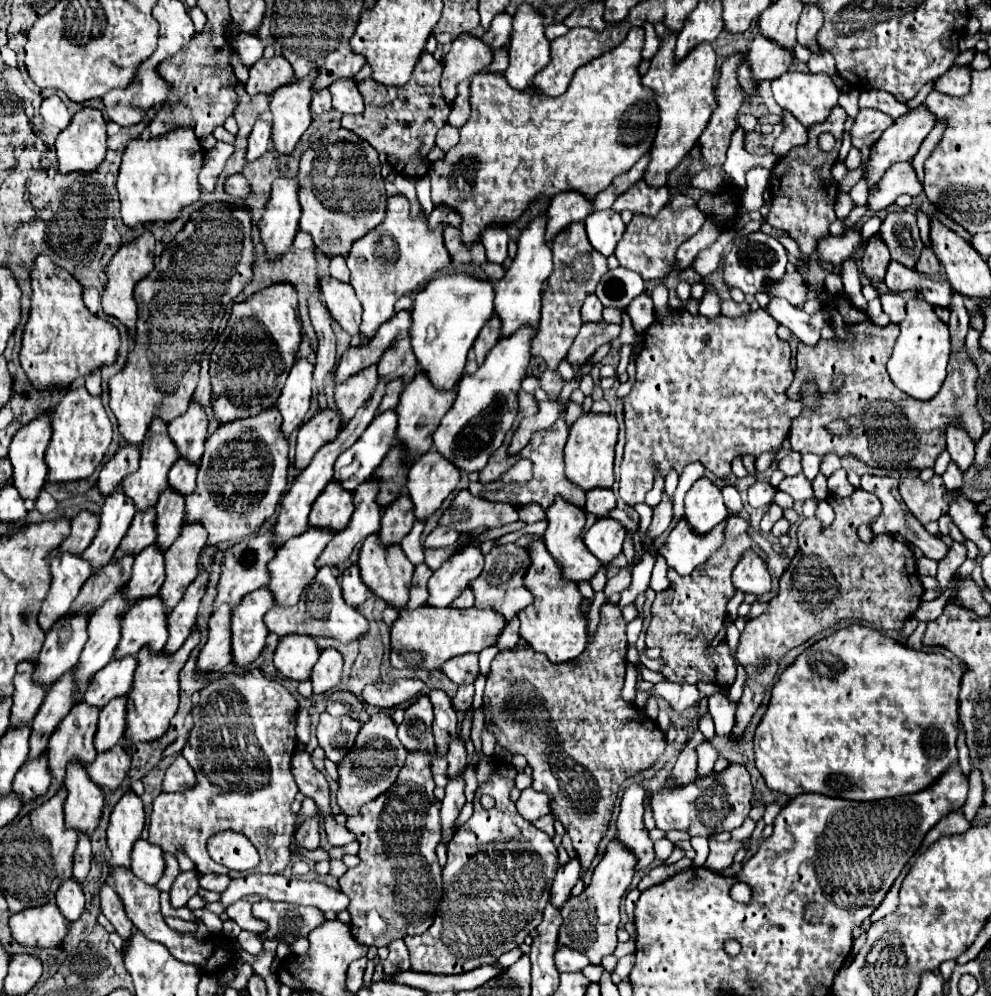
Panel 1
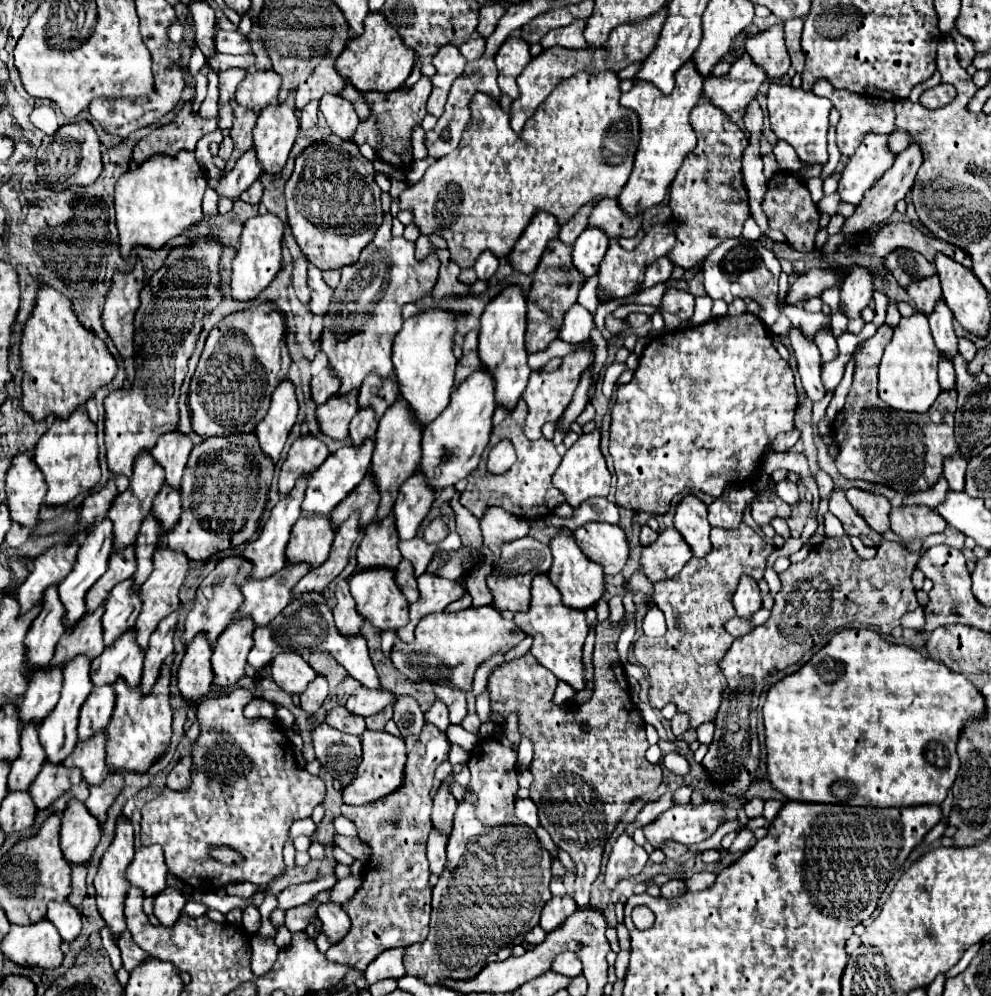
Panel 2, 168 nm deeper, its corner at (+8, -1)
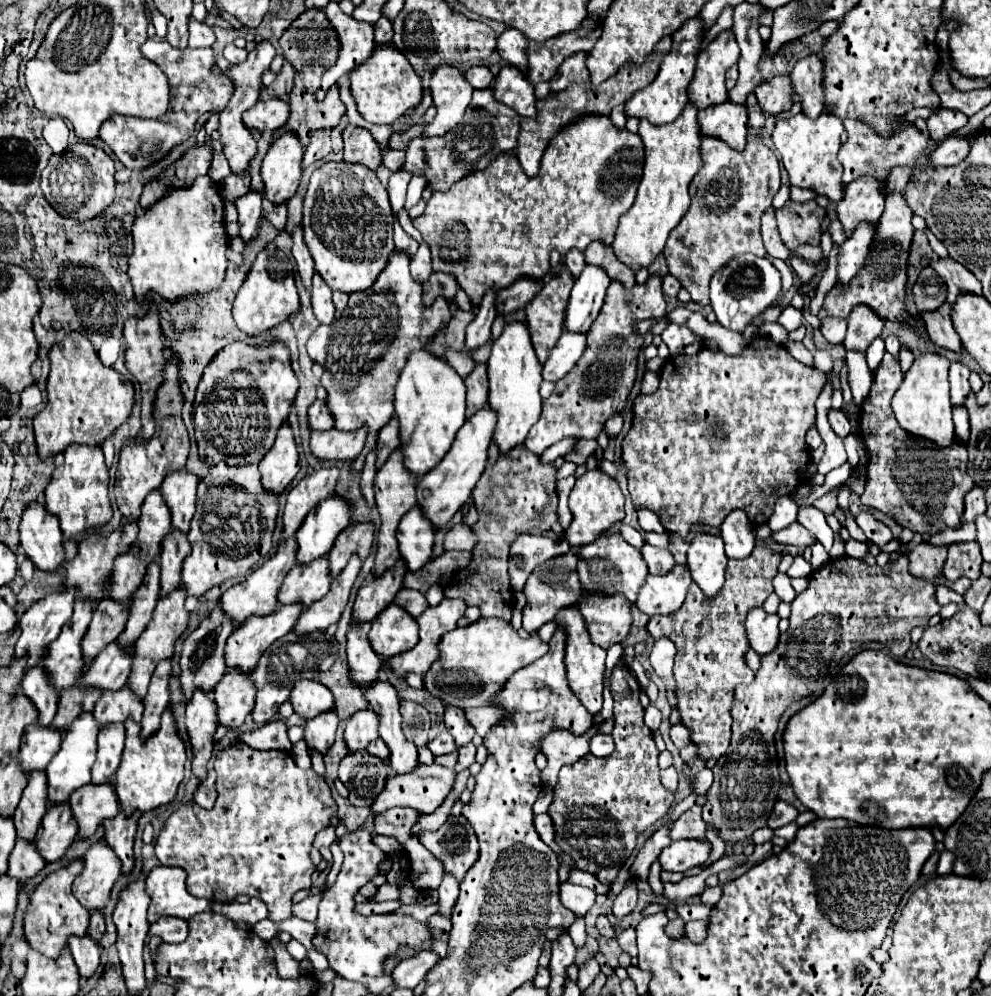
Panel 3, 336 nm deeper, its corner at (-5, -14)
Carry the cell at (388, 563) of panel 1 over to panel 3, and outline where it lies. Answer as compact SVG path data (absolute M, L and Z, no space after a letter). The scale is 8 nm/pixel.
M391 602L377 618L371 622L369 642L373 650L385 658L391 658L399 652L411 650L419 642L419 626L411 614Z

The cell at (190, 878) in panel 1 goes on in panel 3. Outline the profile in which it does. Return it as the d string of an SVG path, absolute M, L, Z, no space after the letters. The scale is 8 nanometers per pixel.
M161 918L155 924L151 924L149 934L161 936L163 942L179 944L179 942L185 942L185 938L189 934L189 924L183 918Z

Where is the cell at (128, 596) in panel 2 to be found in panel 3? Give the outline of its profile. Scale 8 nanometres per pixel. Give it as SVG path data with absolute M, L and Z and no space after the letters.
M119 640L107 644L93 660L89 674L85 676L85 686L97 686L103 690L119 690L127 684L135 648L123 650Z

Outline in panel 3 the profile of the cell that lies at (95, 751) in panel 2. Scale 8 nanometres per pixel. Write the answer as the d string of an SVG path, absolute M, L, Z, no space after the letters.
M111 782L85 784L71 794L69 802L79 824L77 836L81 838L91 836L105 818L115 818L119 812L119 800Z

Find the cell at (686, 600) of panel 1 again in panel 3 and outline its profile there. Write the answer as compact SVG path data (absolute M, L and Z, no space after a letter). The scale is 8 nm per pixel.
M755 548L751 556L743 560L729 560L727 580L717 596L707 598L693 582L679 610L667 616L649 618L649 634L653 638L669 636L677 646L673 666L673 678L677 682L677 710L681 712L681 722L691 728L691 740L699 746L699 756L705 760L719 758L729 748L733 686L753 682L753 670L747 668L743 658L749 650L745 616L749 608L761 606L773 592L771 580L777 574L779 562L779 552L769 548Z

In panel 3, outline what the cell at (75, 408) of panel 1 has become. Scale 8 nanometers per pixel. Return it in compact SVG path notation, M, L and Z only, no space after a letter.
M71 444L63 452L63 464L53 470L51 482L45 488L45 508L61 522L65 540L75 540L87 528L99 528L111 518L109 502L109 470L101 446Z

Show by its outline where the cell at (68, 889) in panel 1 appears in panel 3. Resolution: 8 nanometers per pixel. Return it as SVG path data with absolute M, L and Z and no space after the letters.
M89 934L85 936L69 936L69 950L73 954L73 960L79 968L79 974L83 978L89 978L95 974L97 966L99 966L99 946L97 942L93 942L89 938Z

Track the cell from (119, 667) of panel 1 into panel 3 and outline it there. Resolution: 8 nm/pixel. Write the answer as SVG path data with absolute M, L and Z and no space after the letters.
M121 722L105 724L99 728L99 738L97 738L97 762L93 766L93 782L109 782L115 778L115 770L121 762L121 752L123 752L123 742L125 742L125 728Z

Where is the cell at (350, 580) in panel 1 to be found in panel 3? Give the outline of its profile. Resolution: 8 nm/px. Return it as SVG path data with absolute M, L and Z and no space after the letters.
M353 622L347 632L347 660L351 680L359 686L367 686L369 682L377 680L381 668L381 656L371 648L367 634L369 622Z

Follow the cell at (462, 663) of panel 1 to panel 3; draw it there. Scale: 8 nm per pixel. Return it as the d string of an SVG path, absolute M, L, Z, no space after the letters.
M455 706L445 708L445 726L447 726L449 734L455 738L457 746L469 744L471 738L475 736L475 728L469 724L469 720L465 718L465 712L461 708L455 708Z

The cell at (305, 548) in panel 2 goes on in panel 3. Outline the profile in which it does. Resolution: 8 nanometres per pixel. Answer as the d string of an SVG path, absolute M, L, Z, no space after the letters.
M321 556L305 566L295 564L295 568L289 570L289 574L285 576L281 594L277 594L279 604L301 602L303 606L309 606L329 592L331 582L333 576L329 570L327 556Z

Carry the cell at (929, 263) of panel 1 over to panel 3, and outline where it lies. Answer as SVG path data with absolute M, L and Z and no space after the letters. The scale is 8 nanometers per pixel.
M945 302L943 306L939 306L933 312L921 314L921 318L925 320L929 336L937 346L943 346L943 348L949 348L955 352L961 350L959 334L955 332L953 322L951 322L951 304L949 302Z

